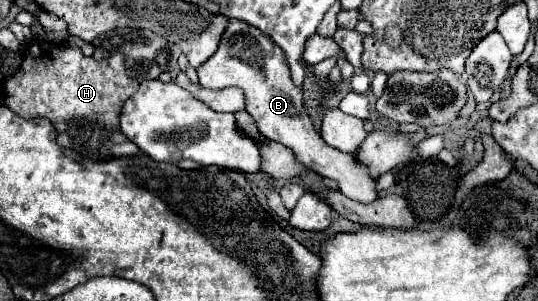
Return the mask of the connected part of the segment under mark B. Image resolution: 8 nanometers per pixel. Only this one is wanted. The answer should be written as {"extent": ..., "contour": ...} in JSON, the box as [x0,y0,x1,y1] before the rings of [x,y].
{"extent":[196,19,378,203],"contour":[[[230,19],[218,45],[218,51],[196,69],[200,85],[210,89],[240,87],[246,97],[246,111],[256,121],[256,127],[266,139],[282,143],[294,153],[300,163],[320,173],[322,177],[336,181],[338,189],[344,191],[346,197],[356,199],[360,203],[374,201],[378,197],[374,189],[376,179],[372,179],[352,155],[340,153],[320,139],[320,133],[314,129],[312,119],[306,113],[304,91],[292,83],[286,61],[272,61],[272,47],[272,41],[266,39],[256,27],[244,21]]]}

